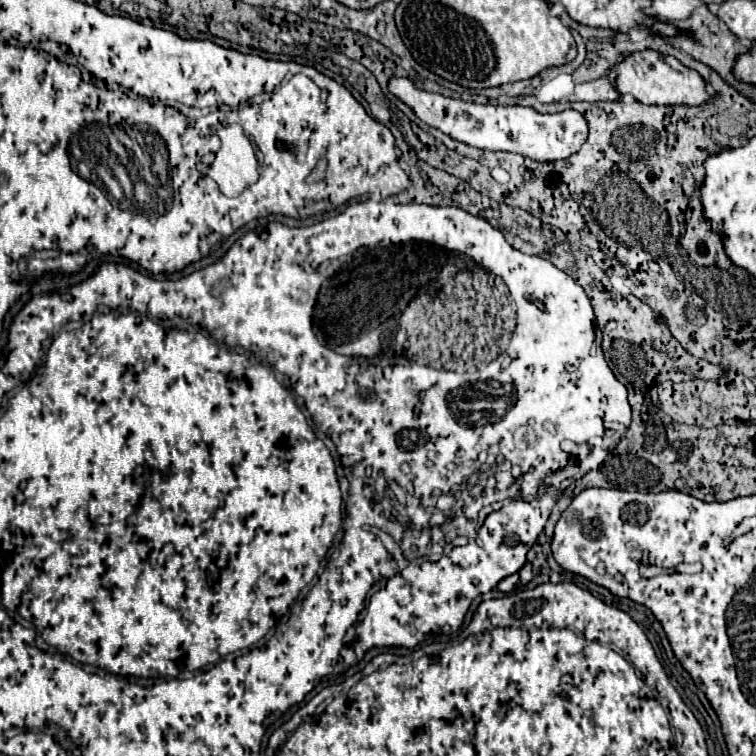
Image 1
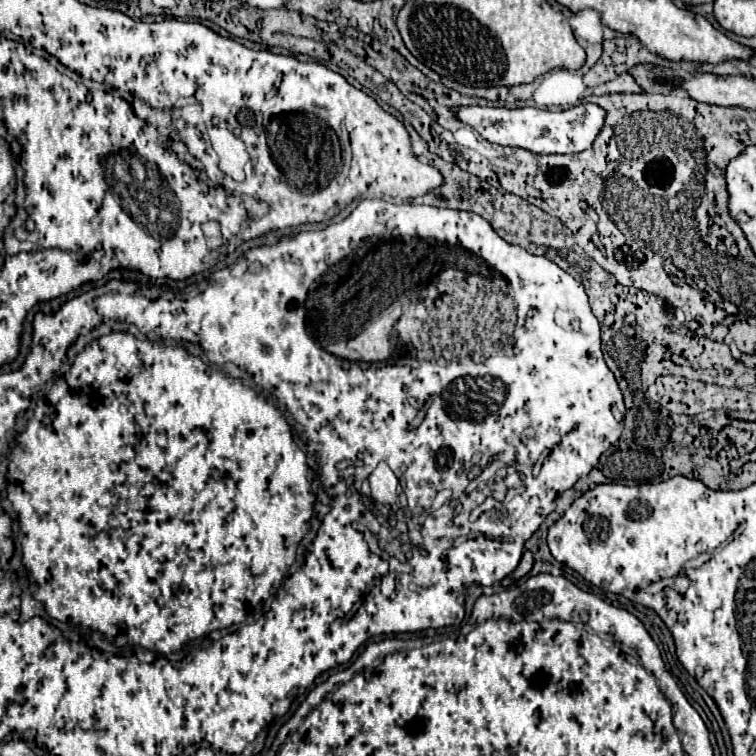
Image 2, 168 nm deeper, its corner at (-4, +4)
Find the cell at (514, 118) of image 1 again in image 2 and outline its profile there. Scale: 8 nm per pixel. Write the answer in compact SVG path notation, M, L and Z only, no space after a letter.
M579 104L563 112L539 108L481 108L465 106L455 108L461 122L473 126L485 140L501 146L517 146L533 154L575 154L587 150L605 124L605 112L597 104Z

